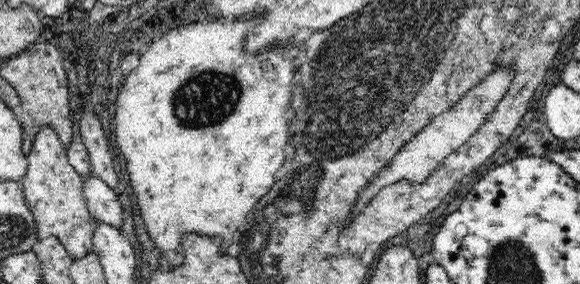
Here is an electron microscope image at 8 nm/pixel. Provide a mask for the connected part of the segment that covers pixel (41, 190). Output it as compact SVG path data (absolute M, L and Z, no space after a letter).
M50 125L41 126L39 132L35 134L27 162L27 174L23 176L20 185L27 206L34 216L38 238L55 236L62 242L73 260L83 258L85 254L93 251L92 235L96 223L88 211L83 178L71 166L66 147L57 131Z

